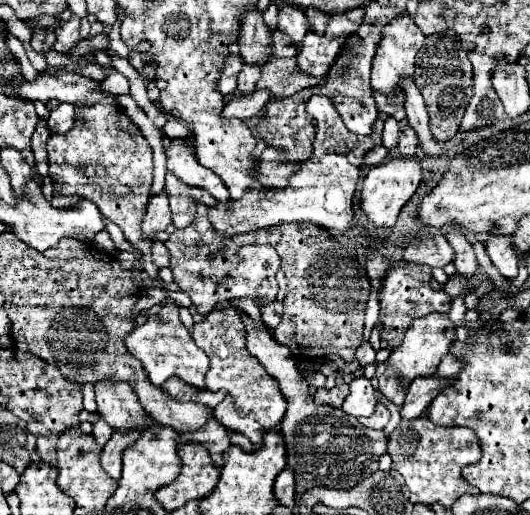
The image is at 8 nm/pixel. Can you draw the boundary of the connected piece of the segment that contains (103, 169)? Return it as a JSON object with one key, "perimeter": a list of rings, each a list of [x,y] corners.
{"perimeter":[[[103,105],[75,107],[75,125],[65,135],[53,133],[47,139],[47,155],[53,195],[79,195],[95,201],[99,211],[117,223],[125,239],[143,253],[147,275],[157,277],[157,265],[151,261],[151,241],[143,241],[141,231],[153,183],[153,149],[127,113]]]}

